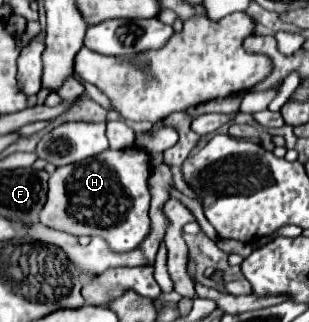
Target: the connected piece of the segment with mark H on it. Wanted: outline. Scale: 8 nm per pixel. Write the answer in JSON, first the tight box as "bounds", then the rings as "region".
{"bounds":[40,147,150,251],"region":[[[128,147],[128,149],[106,149],[100,155],[94,155],[82,163],[72,163],[58,167],[50,179],[48,179],[48,201],[40,213],[40,223],[58,231],[66,231],[70,235],[98,235],[108,241],[108,245],[118,251],[132,251],[136,249],[142,239],[150,231],[150,189],[148,189],[148,177],[150,177],[150,157],[140,147]]]}

